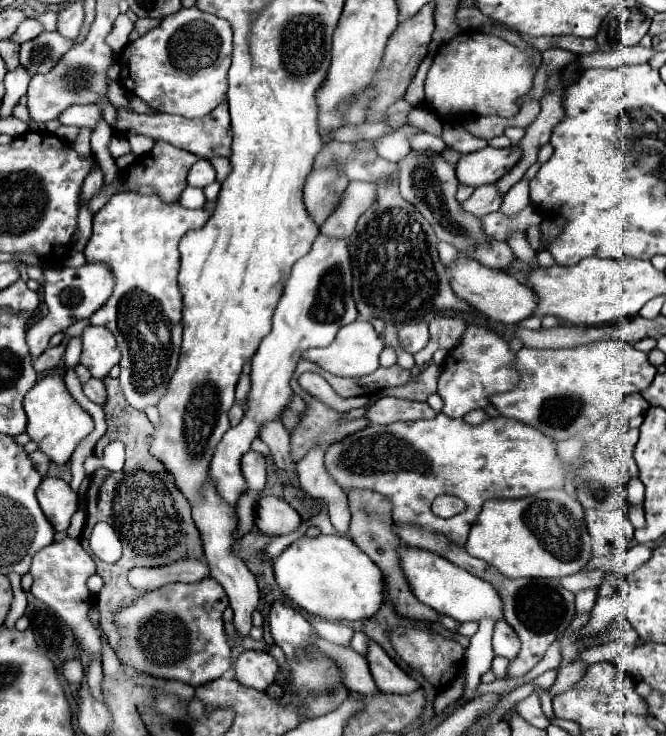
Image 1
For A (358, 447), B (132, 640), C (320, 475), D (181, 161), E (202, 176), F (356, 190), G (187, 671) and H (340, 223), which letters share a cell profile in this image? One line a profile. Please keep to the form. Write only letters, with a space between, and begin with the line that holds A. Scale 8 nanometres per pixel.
A
B G
C
D
E
F H

